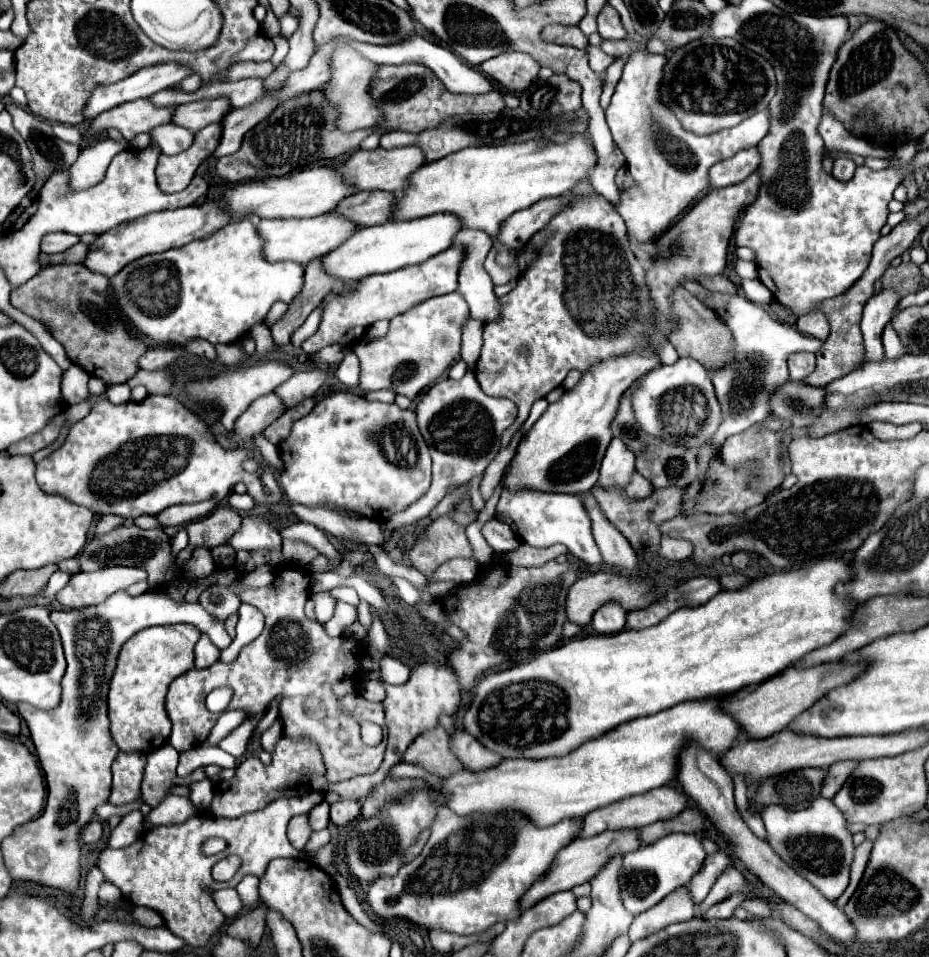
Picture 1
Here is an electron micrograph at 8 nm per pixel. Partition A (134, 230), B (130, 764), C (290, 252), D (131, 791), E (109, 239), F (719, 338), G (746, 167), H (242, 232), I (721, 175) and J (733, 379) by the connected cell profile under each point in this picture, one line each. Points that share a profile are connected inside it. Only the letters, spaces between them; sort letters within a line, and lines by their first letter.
A E
B D
C
F
G I
H
J

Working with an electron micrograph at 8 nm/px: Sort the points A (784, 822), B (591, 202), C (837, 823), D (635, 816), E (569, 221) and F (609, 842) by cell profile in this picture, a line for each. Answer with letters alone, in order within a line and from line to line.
A C
B E
D
F

